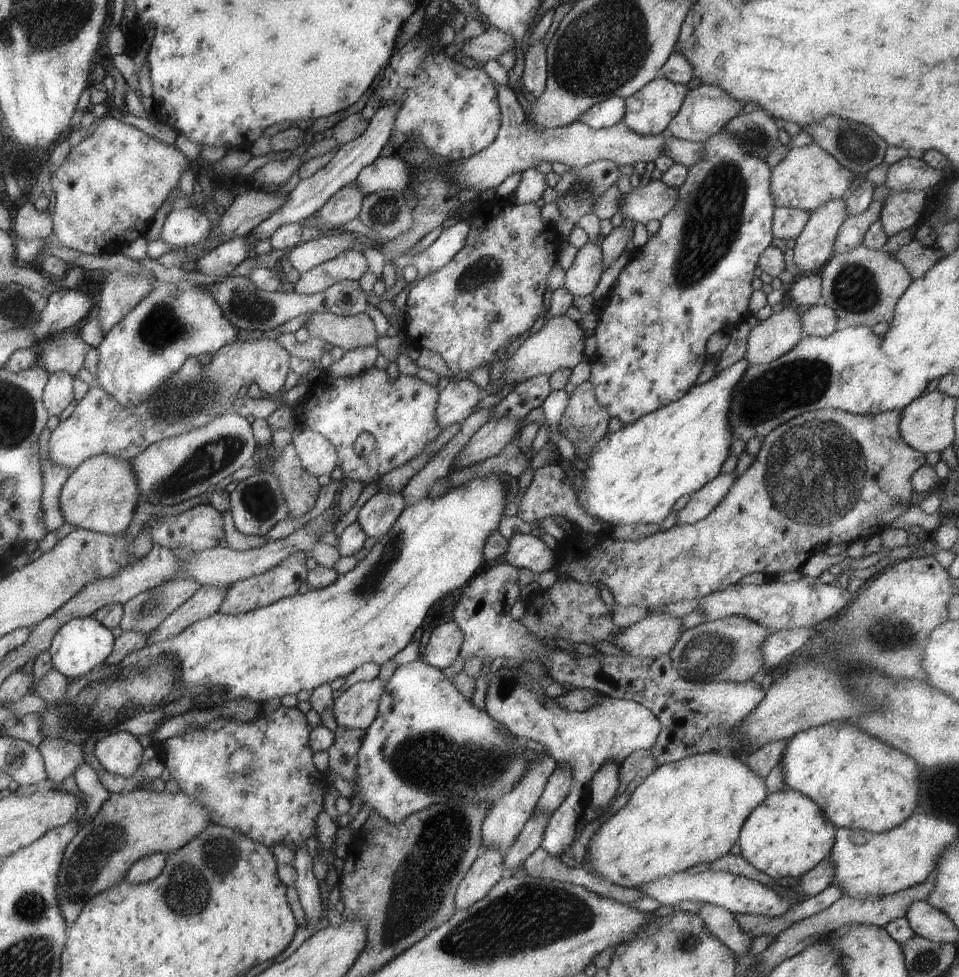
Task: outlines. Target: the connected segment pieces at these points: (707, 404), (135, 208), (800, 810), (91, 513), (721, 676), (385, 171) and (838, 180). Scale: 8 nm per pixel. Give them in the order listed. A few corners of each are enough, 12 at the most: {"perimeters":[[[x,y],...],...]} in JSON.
{"perimeters":[[[741,358],[595,442],[581,510],[660,524],[716,478]],[[114,118],[50,176],[52,234],[117,254],[189,160]],[[784,787],[743,821],[739,855],[777,882],[827,860],[836,827]],[[83,460],[59,492],[64,522],[121,534],[139,504],[131,462]],[[717,618],[668,657],[689,682],[746,682],[763,668],[763,626]],[[397,154],[378,157],[353,182],[363,196],[411,188]],[[812,143],[769,170],[775,207],[811,213],[853,177]]]}

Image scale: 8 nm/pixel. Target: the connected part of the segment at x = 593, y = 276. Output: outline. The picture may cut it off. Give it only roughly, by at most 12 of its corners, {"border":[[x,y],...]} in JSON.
{"border":[[599,245],[577,249],[563,288],[591,295],[603,272]]}

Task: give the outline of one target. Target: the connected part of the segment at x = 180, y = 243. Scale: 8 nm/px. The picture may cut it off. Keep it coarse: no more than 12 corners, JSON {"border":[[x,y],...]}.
{"border":[[179,204],[165,217],[159,239],[187,248],[211,224],[197,206]]}

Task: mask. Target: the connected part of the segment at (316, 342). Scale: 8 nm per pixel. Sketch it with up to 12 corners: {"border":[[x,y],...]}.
{"border":[[293,334],[276,340],[289,356],[319,364],[333,348],[321,336],[298,342]]}

